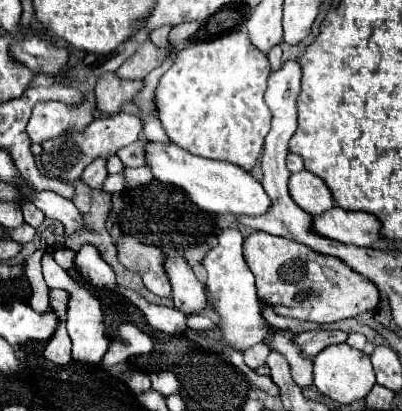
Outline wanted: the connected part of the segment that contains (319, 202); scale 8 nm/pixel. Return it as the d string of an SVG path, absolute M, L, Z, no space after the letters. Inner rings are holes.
M308 170L290 174L288 190L292 200L308 214L324 214L336 206L326 182Z

